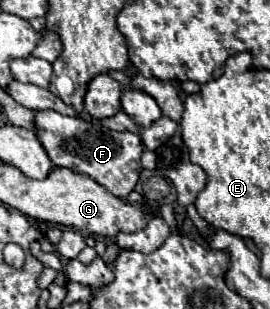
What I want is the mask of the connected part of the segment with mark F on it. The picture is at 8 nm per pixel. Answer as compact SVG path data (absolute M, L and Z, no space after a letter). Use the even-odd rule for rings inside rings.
M52 109L34 113L34 133L56 167L66 167L74 173L88 175L104 189L108 189L114 197L128 201L128 195L134 191L138 175L142 171L140 155L144 151L144 145L136 133L118 133L100 125L98 121L62 115Z

